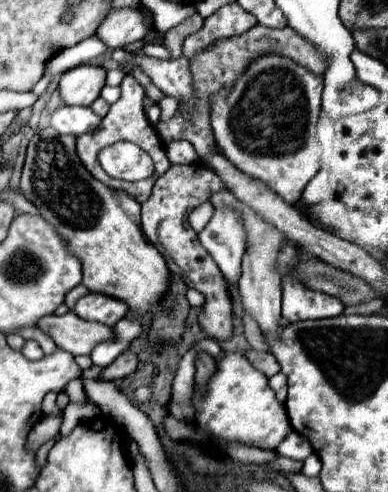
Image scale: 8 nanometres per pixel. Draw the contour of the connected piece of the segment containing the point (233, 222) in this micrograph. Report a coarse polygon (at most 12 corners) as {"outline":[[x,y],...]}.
{"outline":[[216,209],[198,233],[236,291],[246,251],[240,217]]}

